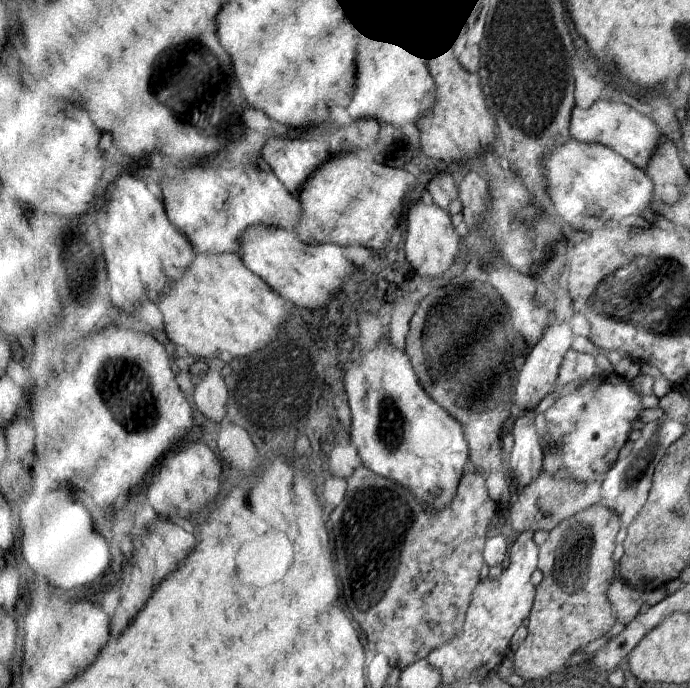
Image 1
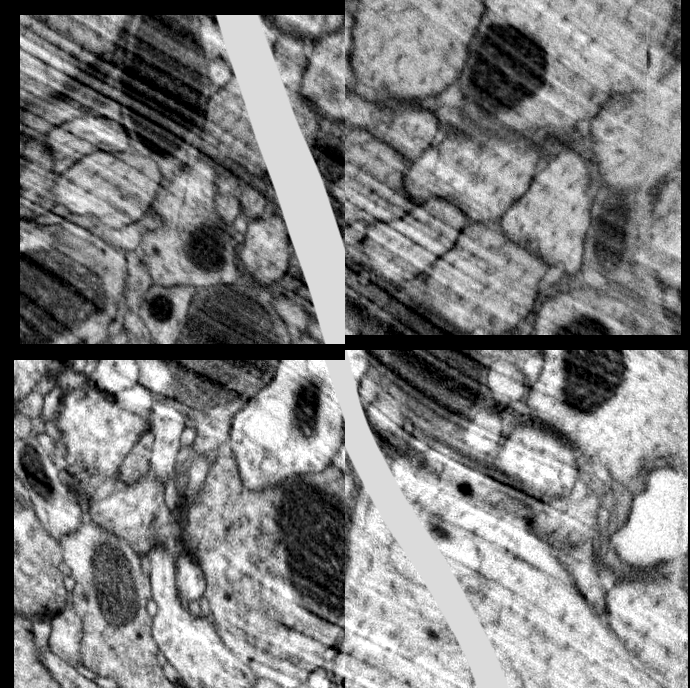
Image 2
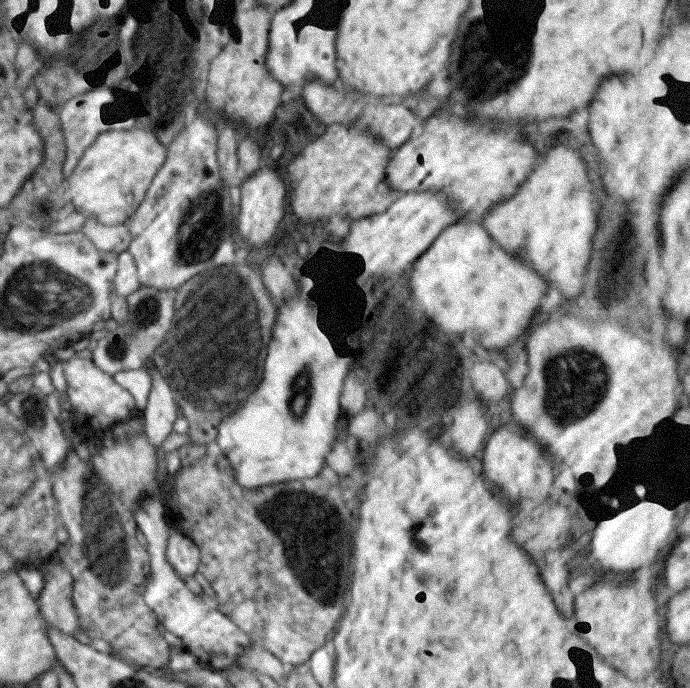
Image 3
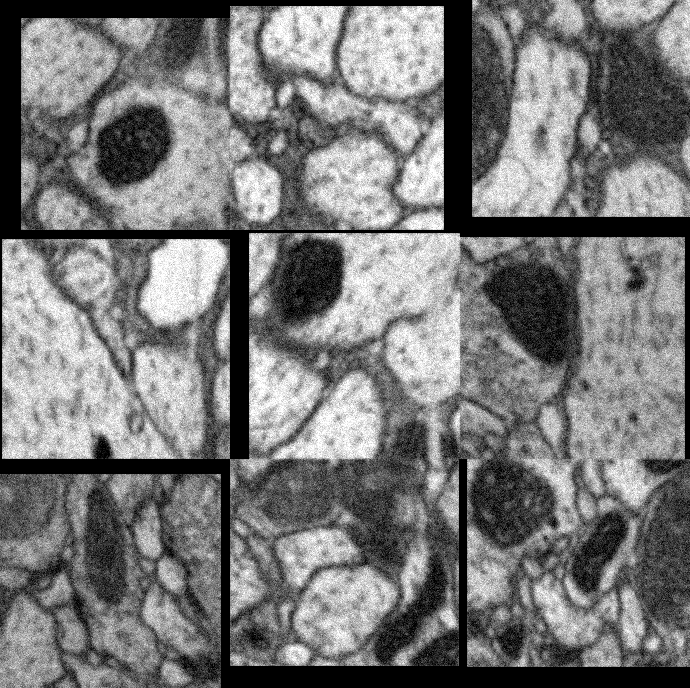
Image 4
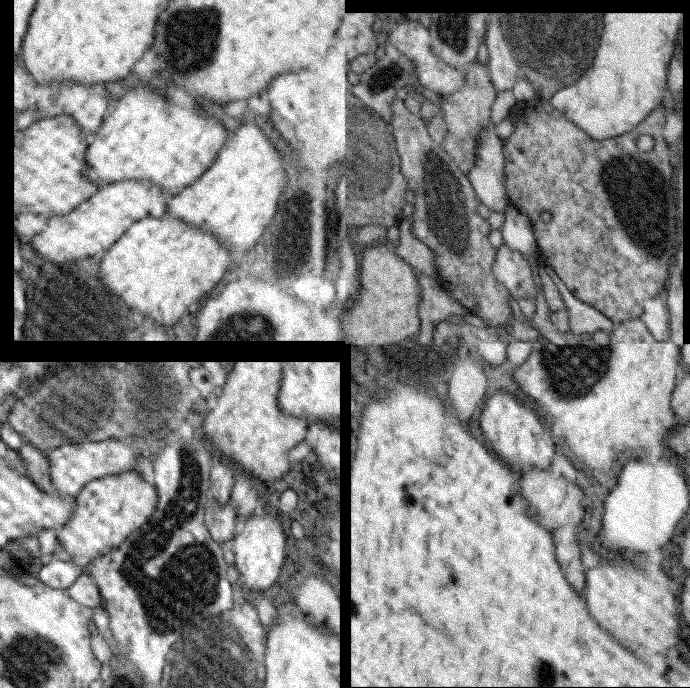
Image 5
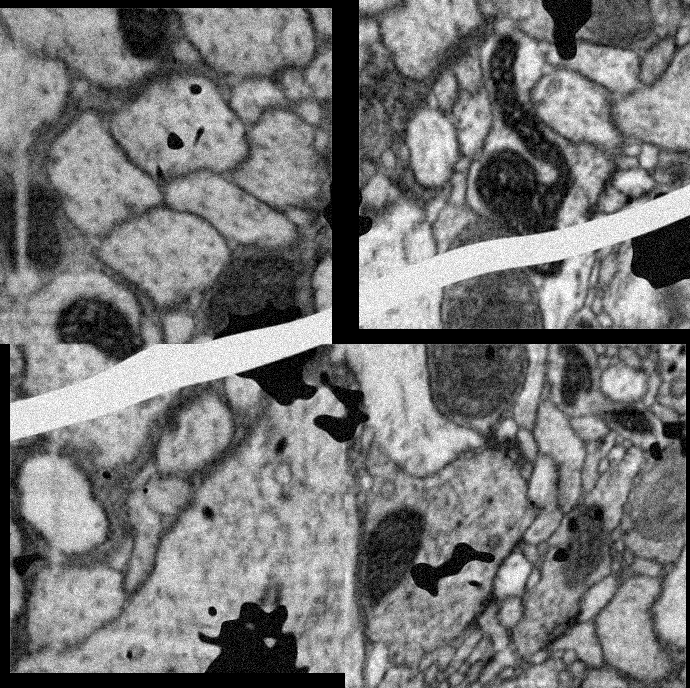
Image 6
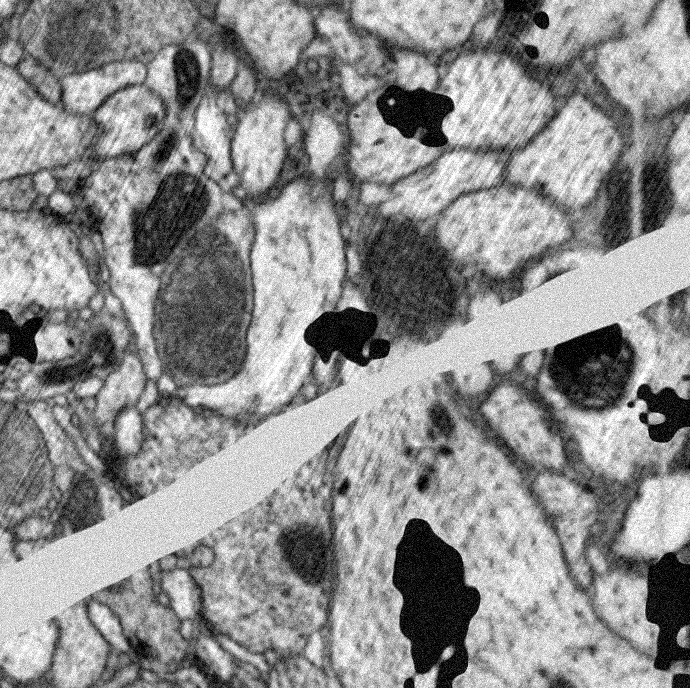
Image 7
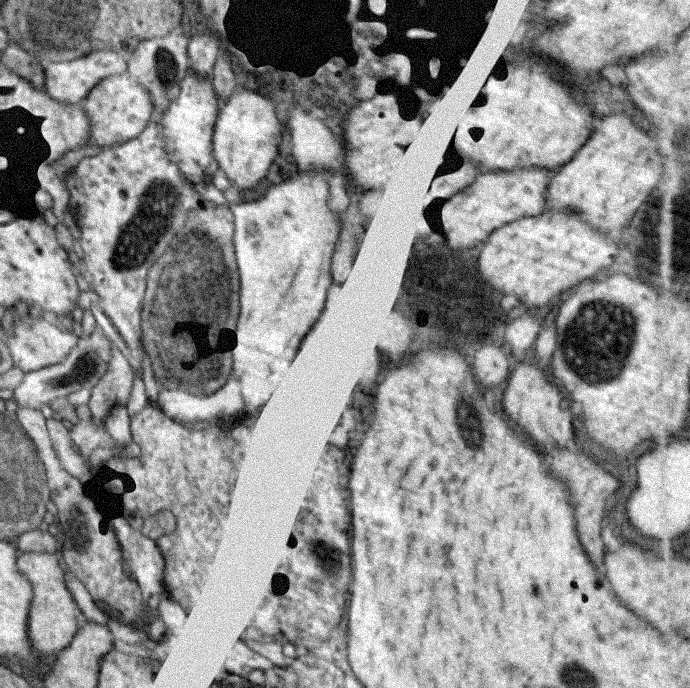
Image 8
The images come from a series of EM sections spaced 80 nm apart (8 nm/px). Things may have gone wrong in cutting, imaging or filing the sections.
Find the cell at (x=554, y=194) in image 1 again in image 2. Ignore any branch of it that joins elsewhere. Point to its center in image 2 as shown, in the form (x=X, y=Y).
(x=111, y=187)

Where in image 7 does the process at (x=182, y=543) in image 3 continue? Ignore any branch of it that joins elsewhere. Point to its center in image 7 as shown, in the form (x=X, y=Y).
(x=185, y=597)

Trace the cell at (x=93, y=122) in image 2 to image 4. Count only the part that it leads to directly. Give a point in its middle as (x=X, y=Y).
(x=298, y=555)

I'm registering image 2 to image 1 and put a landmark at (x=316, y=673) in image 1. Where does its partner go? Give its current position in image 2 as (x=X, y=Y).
(x=366, y=676)

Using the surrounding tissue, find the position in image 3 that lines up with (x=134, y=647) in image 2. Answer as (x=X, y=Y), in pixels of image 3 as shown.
(x=125, y=610)

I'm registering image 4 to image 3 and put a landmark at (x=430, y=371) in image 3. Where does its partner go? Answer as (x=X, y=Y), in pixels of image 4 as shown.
(x=660, y=120)

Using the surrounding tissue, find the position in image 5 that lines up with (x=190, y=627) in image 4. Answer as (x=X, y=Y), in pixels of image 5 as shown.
(x=541, y=283)

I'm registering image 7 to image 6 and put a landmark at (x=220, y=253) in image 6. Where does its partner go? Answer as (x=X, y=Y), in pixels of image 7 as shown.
(x=437, y=234)

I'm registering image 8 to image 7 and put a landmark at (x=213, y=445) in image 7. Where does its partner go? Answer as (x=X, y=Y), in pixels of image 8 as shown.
(x=202, y=462)

